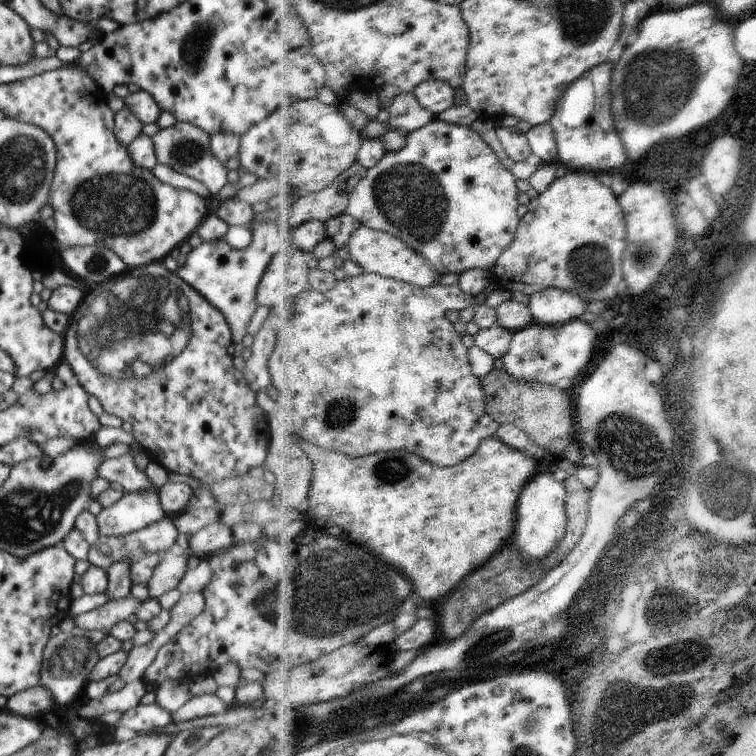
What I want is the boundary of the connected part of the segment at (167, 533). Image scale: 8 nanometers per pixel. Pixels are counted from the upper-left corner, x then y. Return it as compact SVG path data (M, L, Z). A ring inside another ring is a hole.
M165 515L158 522L140 531L123 536L101 536L89 546L90 565L104 571L122 558L141 558L144 554L163 554L175 551L179 533L171 516Z

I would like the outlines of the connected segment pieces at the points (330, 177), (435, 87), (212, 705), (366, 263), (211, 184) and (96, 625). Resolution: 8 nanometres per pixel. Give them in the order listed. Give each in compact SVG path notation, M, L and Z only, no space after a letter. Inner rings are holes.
M319 97L300 100L296 106L292 104L276 108L262 122L254 124L254 128L250 128L246 134L240 136L237 155L240 162L239 169L254 174L256 179L281 179L282 183L288 183L290 180L297 194L321 192L358 163L358 156L362 150L362 137L363 132L356 128L340 106L325 104Z
M428 80L420 84L413 92L421 104L430 109L435 116L456 104L455 86L444 80Z
M214 695L194 696L186 704L172 713L174 724L182 724L206 716L214 716L227 710L227 705Z
M362 224L351 236L347 246L350 248L353 260L364 266L367 273L377 273L384 277L416 284L422 288L430 288L435 285L438 277L440 279L441 273L438 272L438 268L434 268L430 258L422 256L416 248L412 248L412 244L394 236L393 233Z
M178 121L174 126L160 129L152 138L157 162L166 165L176 173L184 174L201 182L208 188L212 196L218 196L220 190L227 184L226 164L219 162L218 155L210 147L210 135L198 126Z
M132 595L119 600L110 600L100 608L78 614L74 619L75 624L84 630L110 632L114 624L127 620L131 614L136 614L142 602L144 600L134 598Z

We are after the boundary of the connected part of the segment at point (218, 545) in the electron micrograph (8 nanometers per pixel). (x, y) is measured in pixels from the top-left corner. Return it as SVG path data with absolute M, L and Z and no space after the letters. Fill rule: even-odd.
M219 521L204 526L189 538L189 542L187 553L202 560L236 543L233 528Z

